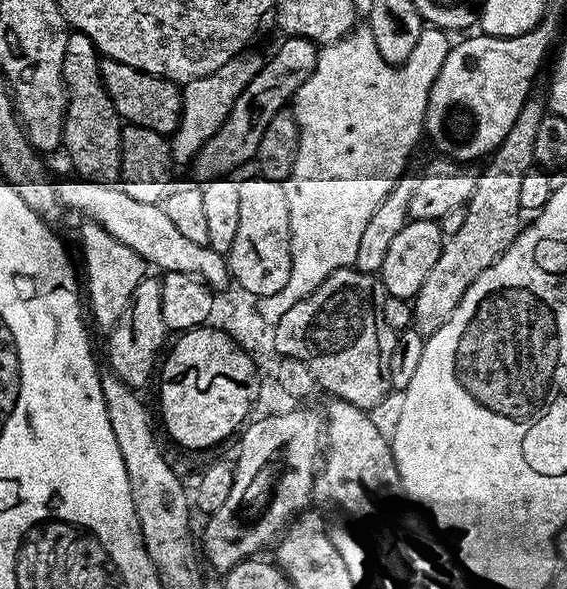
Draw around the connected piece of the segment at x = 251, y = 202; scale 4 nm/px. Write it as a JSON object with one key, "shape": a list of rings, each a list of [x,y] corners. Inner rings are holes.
{"shape":[[[250,173],[246,179],[240,180],[240,184],[243,206],[239,212],[239,229],[231,244],[235,273],[253,293],[278,291],[289,277],[289,198],[284,186],[271,181],[271,177]]]}

